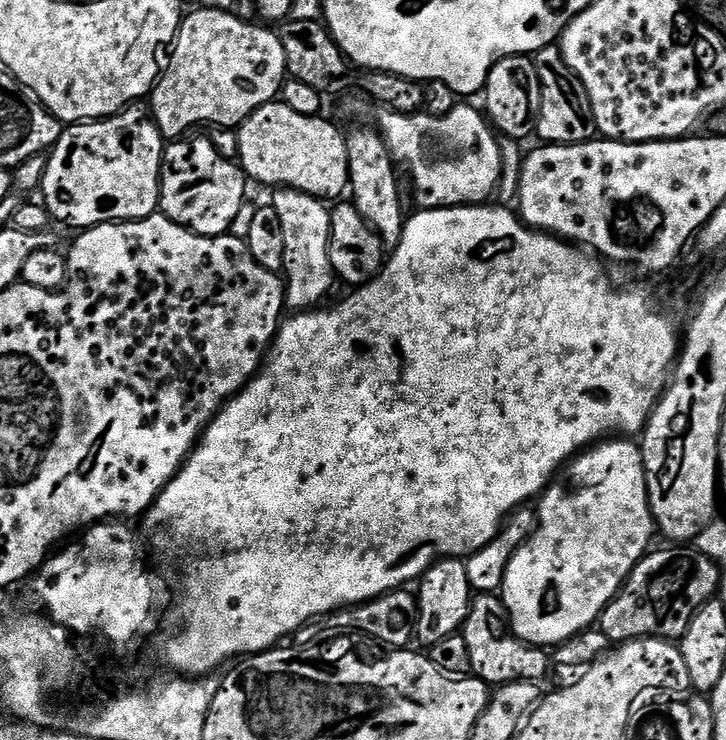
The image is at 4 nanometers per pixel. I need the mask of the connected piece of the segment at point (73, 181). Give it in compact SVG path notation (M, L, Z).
M129 106L122 112L117 112L115 116L110 116L106 120L89 120L83 124L69 124L63 129L58 138L58 142L47 153L48 165L46 174L42 178L39 191L44 192L42 203L48 210L48 215L53 221L60 224L69 224L75 230L93 228L99 224L114 224L122 220L141 220L147 216L157 215L160 206L160 171L164 165L164 150L166 141L164 136L152 123L152 113L144 106Z

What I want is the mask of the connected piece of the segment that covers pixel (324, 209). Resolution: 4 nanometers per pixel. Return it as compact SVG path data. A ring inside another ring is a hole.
M277 187L270 206L278 210L282 221L282 238L286 242L283 283L286 285L286 304L292 310L312 310L334 285L330 266L330 226L332 214L329 205L315 196L293 188Z

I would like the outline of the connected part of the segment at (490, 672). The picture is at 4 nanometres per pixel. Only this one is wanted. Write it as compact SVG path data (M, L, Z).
M480 594L473 599L472 609L466 618L462 635L470 650L471 675L485 680L489 686L512 684L515 680L543 681L550 668L550 656L543 647L528 644L510 634L510 625L506 619L504 601L496 594Z

